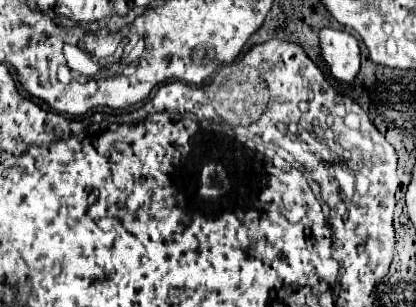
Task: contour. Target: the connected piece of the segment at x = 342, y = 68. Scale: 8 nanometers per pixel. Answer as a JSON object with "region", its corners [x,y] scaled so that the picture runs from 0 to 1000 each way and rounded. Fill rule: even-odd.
{"region":[[[779,88],[769,101],[769,153],[774,153],[774,186],[793,212],[798,244],[827,277],[851,270],[851,257],[865,238],[861,134],[841,107]]]}

